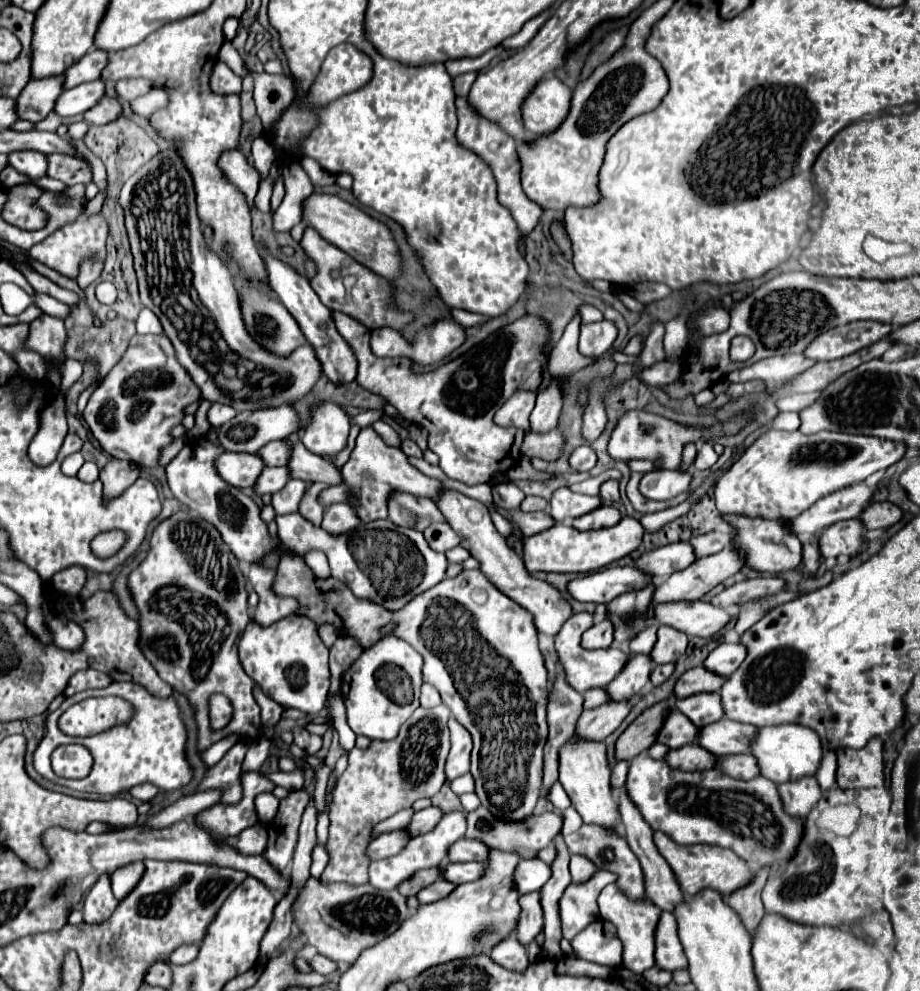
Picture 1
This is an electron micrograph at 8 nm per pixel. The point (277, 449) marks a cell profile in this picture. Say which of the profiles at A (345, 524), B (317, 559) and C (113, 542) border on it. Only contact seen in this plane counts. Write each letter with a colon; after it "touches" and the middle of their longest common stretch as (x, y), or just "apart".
A: apart
B: apart
C: apart

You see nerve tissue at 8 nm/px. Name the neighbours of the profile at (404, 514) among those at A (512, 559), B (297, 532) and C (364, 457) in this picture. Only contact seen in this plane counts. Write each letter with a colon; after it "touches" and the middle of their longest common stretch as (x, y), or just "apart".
A: touches (439, 510)
B: touches (403, 526)
C: touches (405, 493)

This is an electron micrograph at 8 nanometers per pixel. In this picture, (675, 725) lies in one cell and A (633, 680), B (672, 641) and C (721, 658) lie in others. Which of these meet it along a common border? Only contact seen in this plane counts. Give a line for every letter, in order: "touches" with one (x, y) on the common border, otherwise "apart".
A: apart
B: apart
C: apart

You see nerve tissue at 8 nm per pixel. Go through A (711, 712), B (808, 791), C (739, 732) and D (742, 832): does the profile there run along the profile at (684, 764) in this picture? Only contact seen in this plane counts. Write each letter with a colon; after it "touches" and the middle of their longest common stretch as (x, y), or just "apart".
A: apart
B: apart
C: touches (707, 750)
D: touches (685, 770)

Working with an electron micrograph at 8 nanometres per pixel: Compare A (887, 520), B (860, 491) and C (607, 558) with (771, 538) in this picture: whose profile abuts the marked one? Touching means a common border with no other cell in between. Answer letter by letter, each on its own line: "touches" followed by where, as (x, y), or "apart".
A: apart
B: touches (793, 533)
C: apart

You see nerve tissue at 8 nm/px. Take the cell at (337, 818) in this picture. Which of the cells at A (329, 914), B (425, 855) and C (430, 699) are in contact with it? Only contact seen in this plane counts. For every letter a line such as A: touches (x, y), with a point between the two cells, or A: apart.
A: touches (342, 881)
B: touches (367, 870)
C: touches (430, 707)

